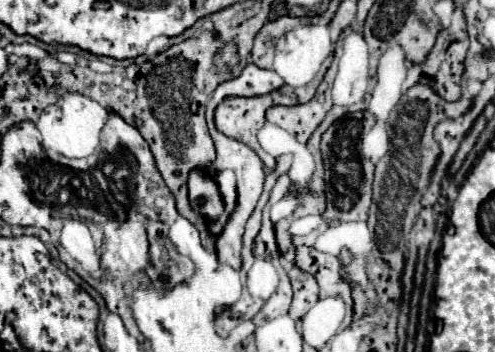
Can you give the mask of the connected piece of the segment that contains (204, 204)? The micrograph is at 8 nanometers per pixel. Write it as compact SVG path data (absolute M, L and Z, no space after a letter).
M193 169L189 173L189 201L195 211L209 219L217 219L223 213L223 199L213 177L205 171Z

